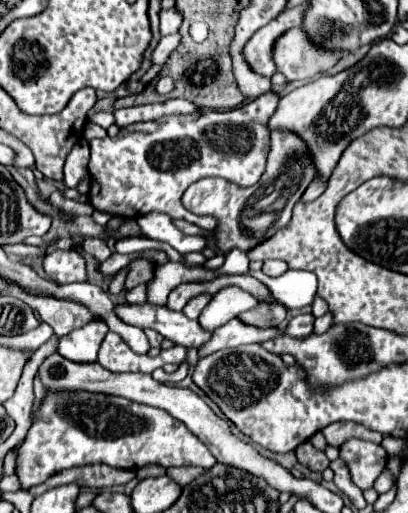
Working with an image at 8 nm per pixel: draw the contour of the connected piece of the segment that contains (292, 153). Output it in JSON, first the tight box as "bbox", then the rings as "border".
{"bbox":[182,132,314,254],"border":[[[276,132],[270,138],[268,162],[260,182],[250,188],[242,188],[224,178],[204,178],[194,182],[184,192],[182,204],[194,214],[214,216],[218,220],[214,230],[214,242],[216,248],[222,250],[222,254],[228,254],[234,248],[250,252],[290,222],[292,208],[308,188],[312,178],[314,170],[312,162],[308,162],[308,154],[304,154],[304,142],[300,142],[296,134]]]}

